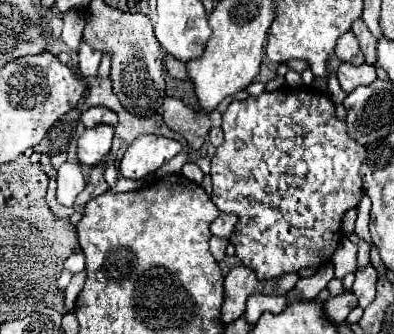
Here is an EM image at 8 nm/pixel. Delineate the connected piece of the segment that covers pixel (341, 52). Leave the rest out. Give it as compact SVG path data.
M351 31L337 39L335 55L343 63L351 63L351 65L361 65L363 63L363 53L361 53L359 43L357 43L357 39L355 39L355 35Z

